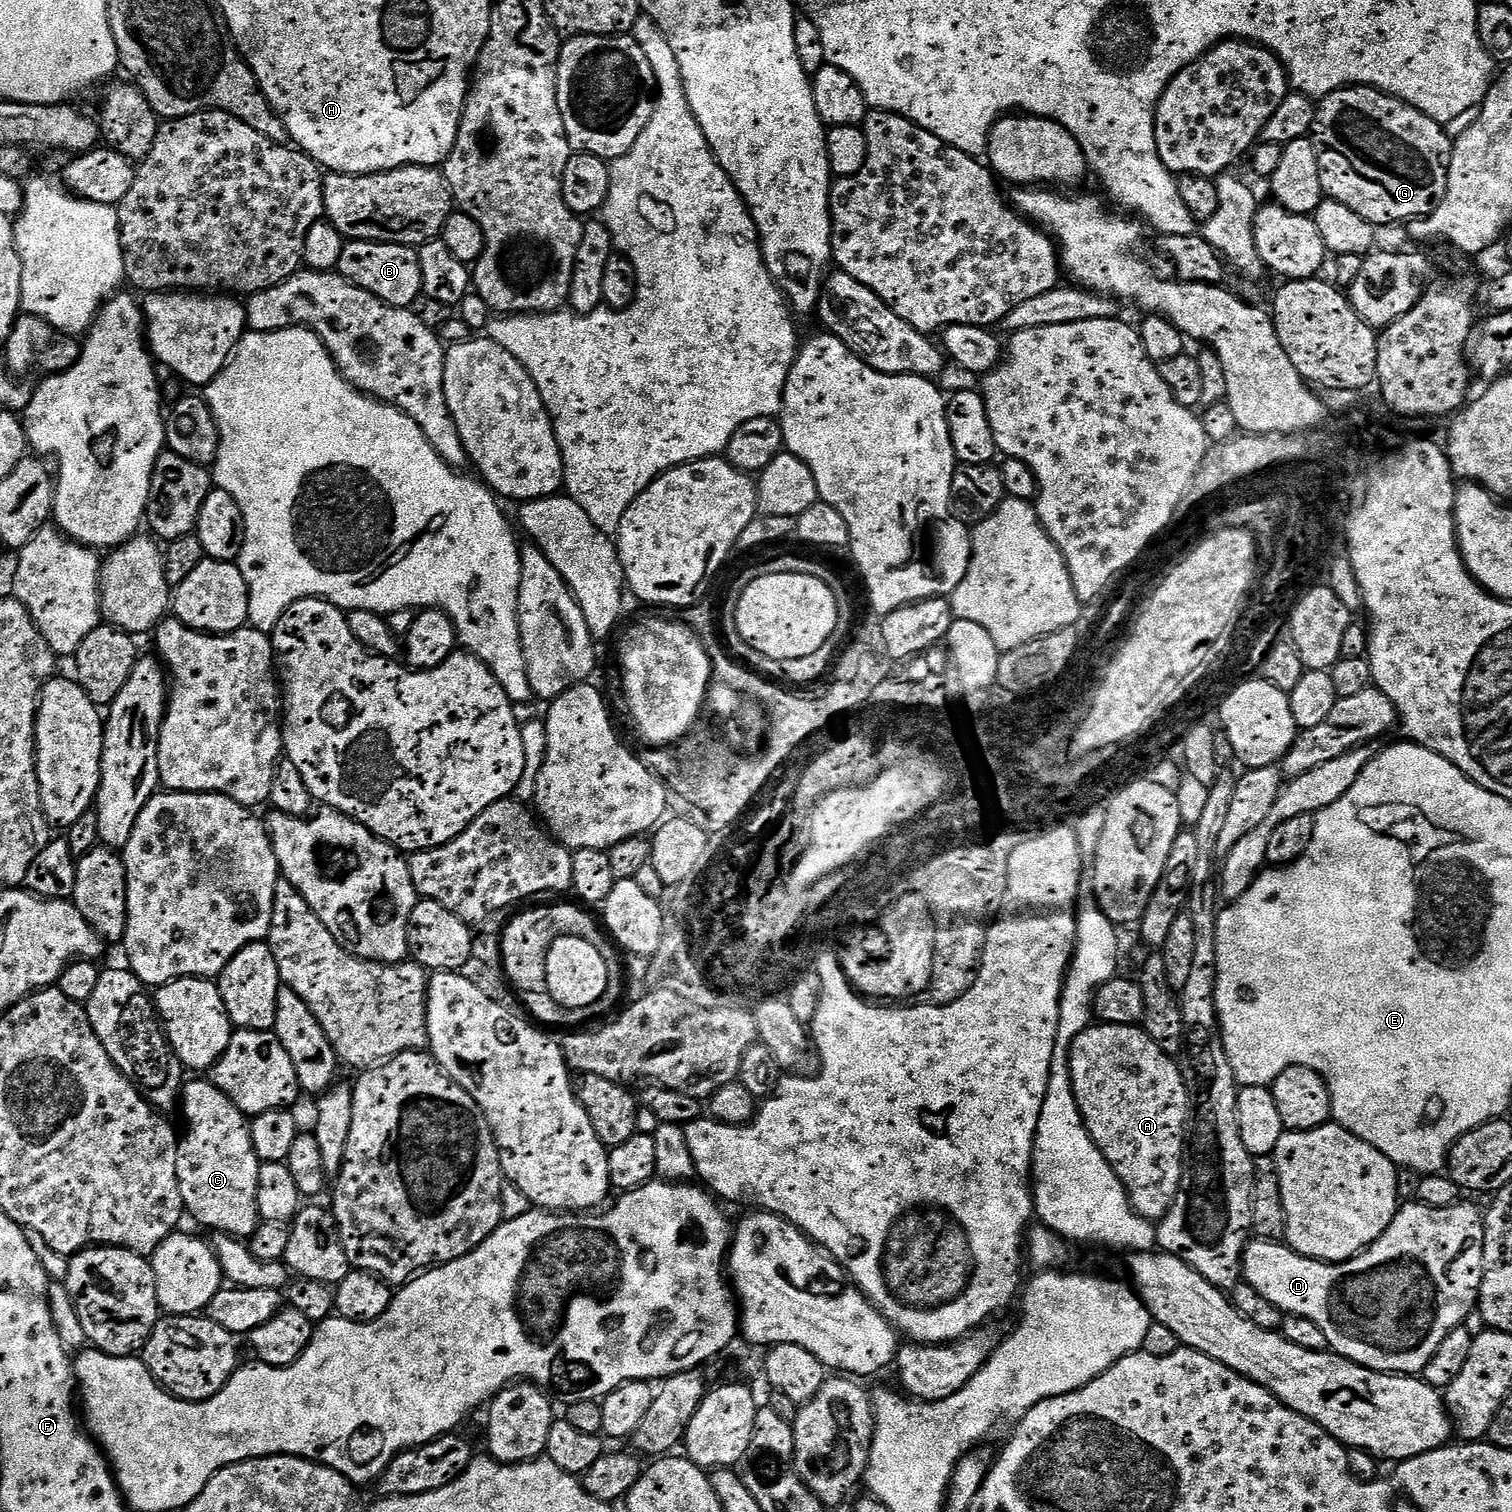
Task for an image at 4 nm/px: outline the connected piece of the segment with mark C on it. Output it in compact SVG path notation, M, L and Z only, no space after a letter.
M192 1078L183 1085L182 1088L182 1104L184 1100L184 1120L188 1123L188 1129L185 1130L184 1136L179 1137L176 1145L176 1173L178 1174L178 1186L182 1194L182 1202L184 1203L187 1215L193 1216L200 1224L205 1224L208 1228L217 1228L215 1231L220 1234L227 1234L237 1238L250 1238L254 1234L254 1230L262 1223L260 1219L260 1211L258 1210L258 1174L260 1173L261 1161L256 1156L256 1151L252 1145L252 1129L249 1121L243 1112L238 1110L238 1106L234 1106L234 1102L222 1090L218 1090L218 1086L212 1083L208 1078Z

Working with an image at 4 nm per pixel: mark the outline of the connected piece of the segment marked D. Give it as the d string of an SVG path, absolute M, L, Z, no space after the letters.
M1457 1202L1445 1208L1433 1203L1401 1203L1400 1207L1396 1209L1394 1222L1390 1222L1390 1226L1384 1231L1382 1238L1375 1240L1366 1251L1360 1252L1345 1264L1328 1264L1325 1260L1311 1260L1305 1256L1299 1256L1293 1248L1288 1247L1287 1243L1284 1242L1253 1239L1244 1250L1243 1283L1254 1286L1254 1290L1258 1290L1258 1294L1262 1294L1262 1298L1266 1298L1266 1302L1273 1304L1281 1312L1289 1316L1301 1316L1314 1322L1314 1326L1318 1326L1318 1330L1322 1330L1322 1334L1326 1334L1328 1348L1337 1356L1345 1356L1355 1364L1360 1364L1363 1368L1369 1368L1375 1372L1423 1373L1426 1362L1430 1362L1430 1358L1434 1358L1434 1350L1438 1350L1438 1346L1442 1346L1442 1338L1446 1338L1446 1334L1450 1334L1455 1328L1463 1325L1467 1315L1477 1307L1480 1298L1480 1283L1484 1273L1484 1217L1481 1209L1478 1210L1474 1205L1464 1203Z

